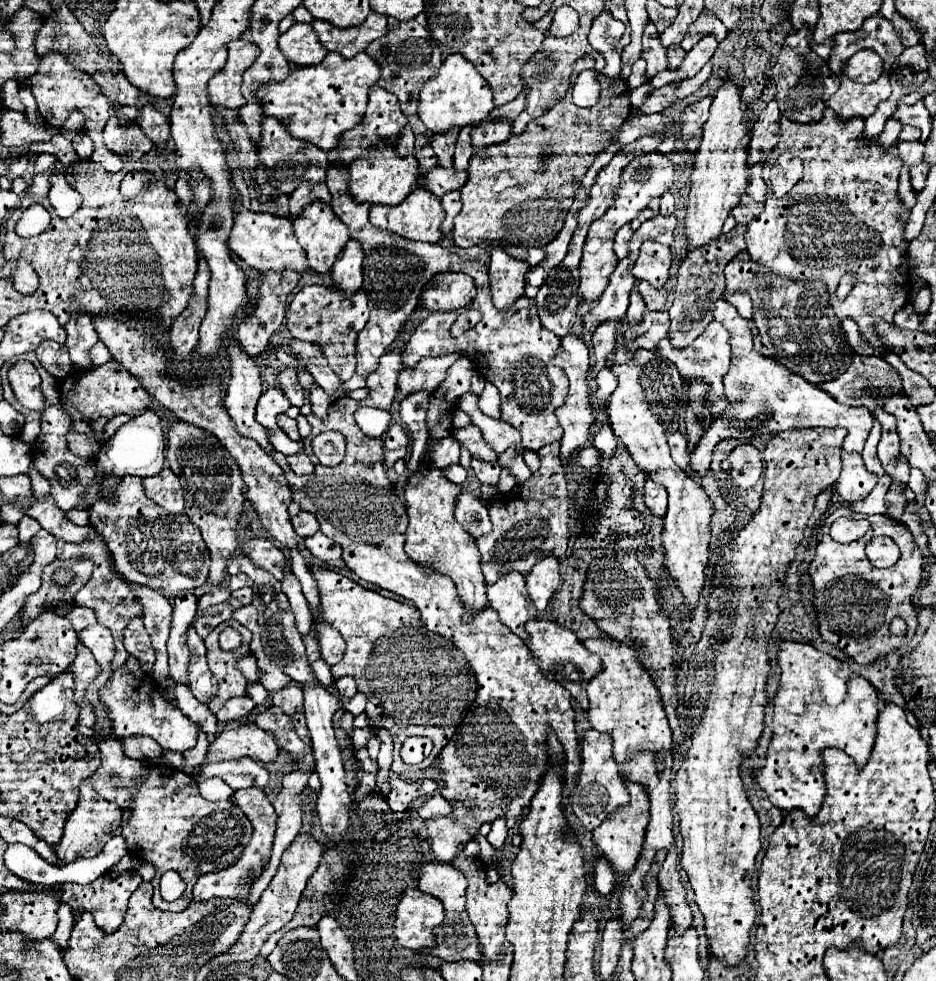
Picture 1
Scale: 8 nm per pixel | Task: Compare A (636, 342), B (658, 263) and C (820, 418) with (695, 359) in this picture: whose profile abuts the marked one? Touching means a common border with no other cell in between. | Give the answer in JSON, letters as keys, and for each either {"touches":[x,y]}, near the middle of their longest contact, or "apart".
{"A":{"touches":[659,342]},"B":"apart","C":{"touches":[724,395]}}

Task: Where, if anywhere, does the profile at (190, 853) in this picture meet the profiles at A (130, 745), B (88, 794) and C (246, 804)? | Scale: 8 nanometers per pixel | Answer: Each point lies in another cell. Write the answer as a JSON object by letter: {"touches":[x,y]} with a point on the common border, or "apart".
{"A":{"touches":[128,755]},"B":{"touches":[103,796]},"C":{"touches":[242,849]}}

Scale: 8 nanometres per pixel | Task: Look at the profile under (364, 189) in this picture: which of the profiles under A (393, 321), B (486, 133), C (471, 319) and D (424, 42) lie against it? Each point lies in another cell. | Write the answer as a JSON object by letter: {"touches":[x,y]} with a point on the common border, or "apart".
{"A":{"touches":[347,190]},"B":"apart","C":"apart","D":{"touches":[417,168]}}

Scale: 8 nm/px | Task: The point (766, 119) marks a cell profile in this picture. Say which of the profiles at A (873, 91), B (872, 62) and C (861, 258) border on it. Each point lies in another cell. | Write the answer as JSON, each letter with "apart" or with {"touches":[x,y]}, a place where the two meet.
{"A":"apart","B":"apart","C":{"touches":[778,139]}}

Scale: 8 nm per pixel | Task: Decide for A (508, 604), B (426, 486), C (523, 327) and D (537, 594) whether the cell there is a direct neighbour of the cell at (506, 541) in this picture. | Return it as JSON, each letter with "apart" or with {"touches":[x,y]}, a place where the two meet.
{"A":{"touches":[507,571]},"B":{"touches":[480,562]},"C":{"touches":[548,444]},"D":{"touches":[544,557]}}

